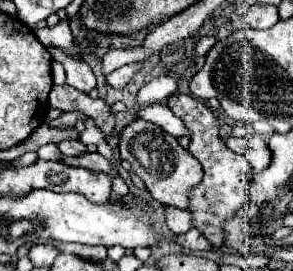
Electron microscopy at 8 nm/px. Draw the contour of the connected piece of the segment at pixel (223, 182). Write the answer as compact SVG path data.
M173 94L169 98L167 106L193 132L193 136L191 136L191 154L197 160L201 160L201 166L205 170L201 184L197 188L193 188L191 194L189 194L193 224L195 224L197 230L201 230L205 234L205 238L213 246L223 246L225 244L225 228L223 228L223 224L229 218L237 216L239 210L247 202L247 190L249 190L249 184L251 184L251 178L253 178L251 166L249 166L247 158L231 152L223 144L223 140L217 134L219 132L219 122L203 102L191 98L187 94Z

